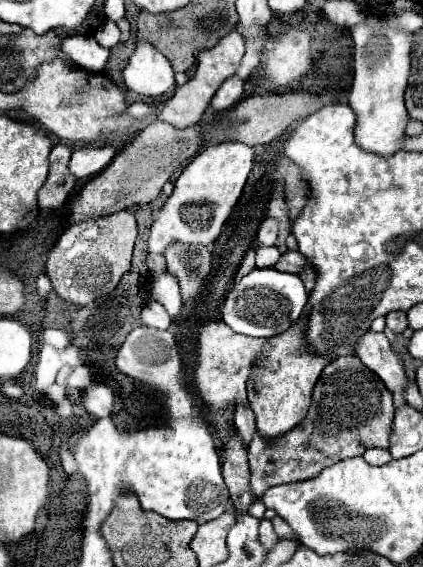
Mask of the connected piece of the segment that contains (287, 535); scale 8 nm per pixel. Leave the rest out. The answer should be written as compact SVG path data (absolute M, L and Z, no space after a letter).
M274 517L274 519L272 519L272 525L274 525L274 531L278 533L280 539L296 539L294 531L290 529L290 525L288 525L282 517Z

